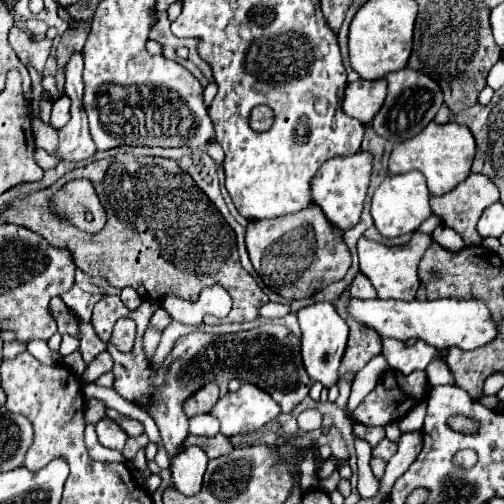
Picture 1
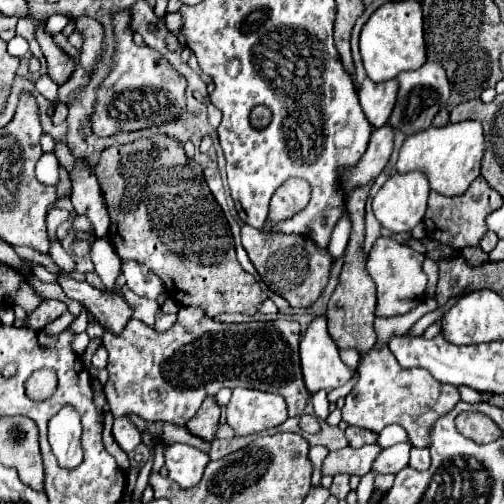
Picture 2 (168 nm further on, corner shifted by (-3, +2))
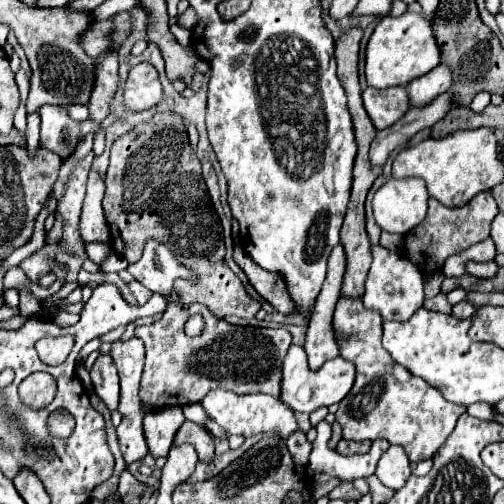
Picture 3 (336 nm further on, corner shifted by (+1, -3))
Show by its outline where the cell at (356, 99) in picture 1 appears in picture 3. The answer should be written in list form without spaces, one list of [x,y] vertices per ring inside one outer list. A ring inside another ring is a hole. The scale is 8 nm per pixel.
[[[368,87],[362,93],[362,101],[368,117],[372,119],[378,131],[394,125],[410,107],[404,87],[388,87],[388,89]]]

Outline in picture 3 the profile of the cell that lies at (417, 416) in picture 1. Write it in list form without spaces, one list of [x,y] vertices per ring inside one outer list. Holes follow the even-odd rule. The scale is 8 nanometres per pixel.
[[[322,419],[316,425],[318,437],[312,443],[312,453],[308,461],[308,483],[328,481],[330,477],[340,477],[342,481],[354,481],[358,477],[368,477],[374,473],[380,455],[390,447],[386,439],[376,439],[368,453],[362,455],[340,455],[328,445],[332,437],[332,425]]]

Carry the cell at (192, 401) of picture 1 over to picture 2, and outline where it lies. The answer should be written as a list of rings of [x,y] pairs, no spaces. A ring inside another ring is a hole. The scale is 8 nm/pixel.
[[[208,398],[208,400],[204,400],[204,404],[196,412],[196,416],[192,420],[188,420],[186,430],[206,442],[212,442],[216,438],[218,420],[220,420],[220,408],[216,406],[214,398]]]

